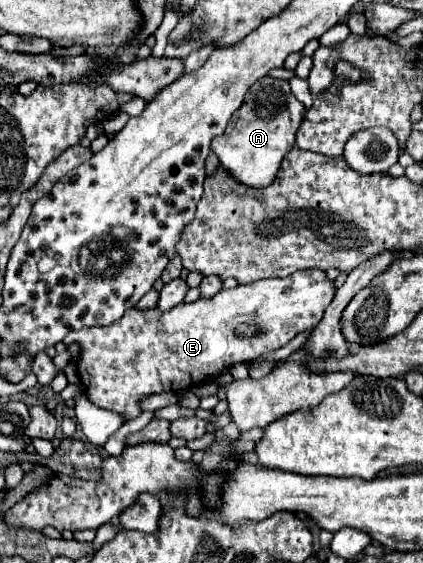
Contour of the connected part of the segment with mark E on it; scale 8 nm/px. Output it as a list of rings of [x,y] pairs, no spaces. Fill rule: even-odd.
[[[303,269],[285,279],[221,289],[209,299],[179,303],[169,311],[131,307],[113,325],[85,327],[77,335],[67,335],[63,343],[77,343],[81,347],[77,371],[89,399],[97,407],[123,413],[125,419],[135,419],[141,413],[139,399],[143,395],[197,385],[211,375],[229,371],[235,363],[255,361],[287,345],[297,333],[313,329],[333,301],[333,295],[333,281],[323,271]],[[239,325],[253,325],[255,335],[241,339],[237,333]]]

